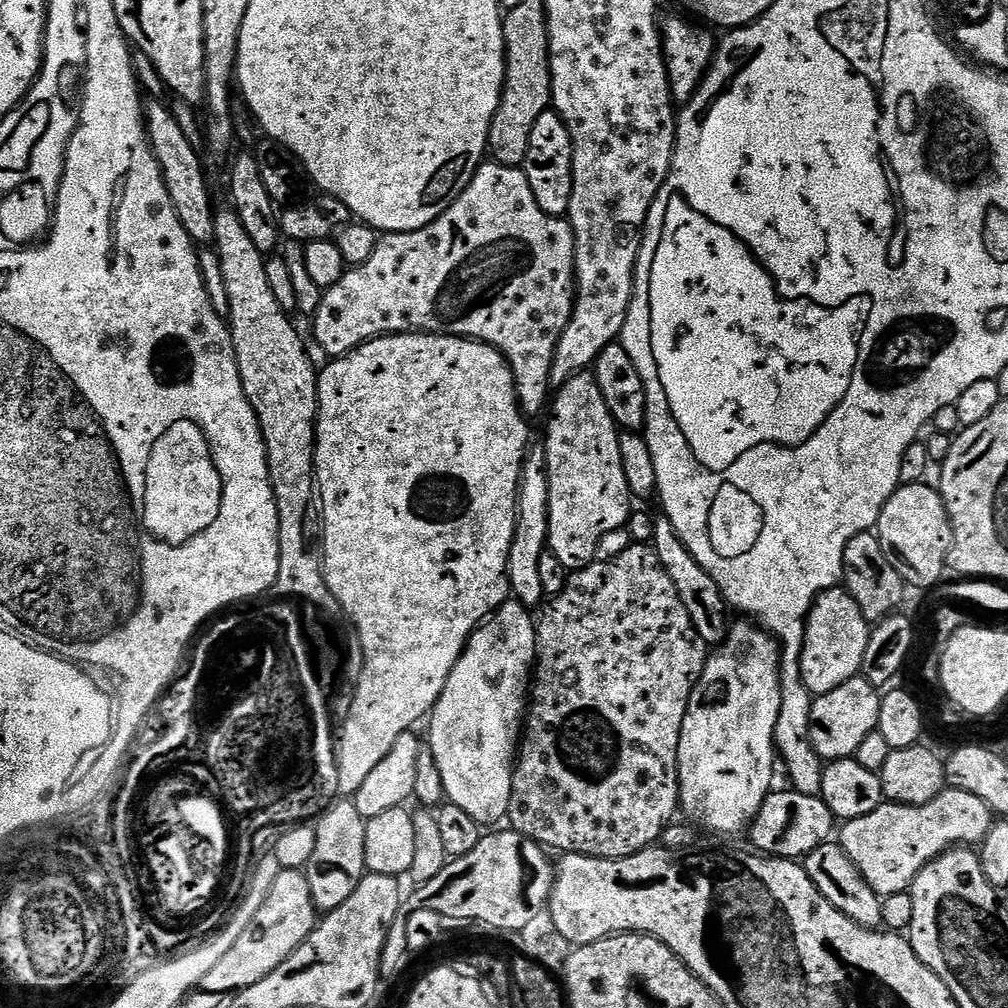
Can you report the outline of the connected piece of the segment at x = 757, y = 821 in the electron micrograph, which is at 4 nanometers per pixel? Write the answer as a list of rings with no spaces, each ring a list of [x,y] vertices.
[[[793,788],[786,790],[774,790],[765,796],[762,806],[759,808],[759,814],[755,817],[748,828],[748,835],[755,848],[755,851],[763,855],[777,856],[780,859],[800,860],[813,852],[818,845],[827,843],[831,839],[831,832],[835,831],[836,819],[823,799],[819,796],[804,795]]]

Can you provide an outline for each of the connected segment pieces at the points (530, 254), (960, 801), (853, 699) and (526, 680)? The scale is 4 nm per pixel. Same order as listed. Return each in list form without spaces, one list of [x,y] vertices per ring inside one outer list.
[[[485,162],[474,174],[470,186],[466,186],[466,190],[462,190],[460,197],[452,201],[452,205],[438,219],[430,222],[430,226],[413,232],[389,232],[381,235],[374,246],[374,254],[370,254],[367,262],[349,267],[344,276],[338,278],[338,282],[323,293],[321,304],[316,314],[311,317],[310,323],[312,323],[312,332],[316,335],[321,350],[328,355],[328,358],[339,358],[347,352],[353,352],[354,349],[362,347],[367,340],[377,340],[379,336],[391,336],[398,332],[431,332],[445,336],[462,336],[478,340],[482,344],[489,344],[491,348],[497,348],[499,352],[503,352],[505,360],[512,367],[512,373],[516,379],[516,396],[520,400],[520,408],[524,415],[535,418],[543,408],[545,411],[550,404],[552,363],[558,346],[558,338],[562,330],[566,330],[572,317],[575,290],[576,243],[571,224],[567,219],[546,214],[542,206],[538,206],[534,198],[534,190],[530,190],[530,182],[526,178],[523,167],[511,168],[495,162]]]
[[[945,787],[944,791],[934,798],[934,802],[926,802],[926,806],[906,806],[905,804],[883,803],[878,810],[866,814],[862,818],[854,818],[839,829],[838,843],[844,847],[846,854],[862,870],[866,882],[882,898],[890,894],[907,892],[912,887],[914,878],[930,863],[937,860],[943,852],[957,846],[976,846],[986,838],[986,834],[994,823],[994,813],[982,802],[982,798],[974,798],[974,794],[966,794],[966,790]]]
[[[863,675],[850,678],[838,686],[838,690],[830,690],[830,694],[822,694],[815,697],[810,710],[810,742],[816,753],[820,755],[821,761],[831,762],[834,760],[847,760],[855,757],[858,746],[866,739],[866,734],[878,729],[878,710],[880,709],[881,693],[877,685],[865,680]]]
[[[509,598],[498,611],[493,612],[469,638],[427,721],[426,744],[432,748],[441,771],[447,803],[462,806],[462,810],[466,810],[466,814],[481,826],[499,825],[496,823],[508,815],[512,773],[518,759],[518,745],[522,740],[522,725],[526,720],[530,681],[536,663],[536,625],[533,613],[515,598]]]

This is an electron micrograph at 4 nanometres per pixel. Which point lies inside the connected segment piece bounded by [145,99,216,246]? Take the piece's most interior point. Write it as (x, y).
(183, 172)

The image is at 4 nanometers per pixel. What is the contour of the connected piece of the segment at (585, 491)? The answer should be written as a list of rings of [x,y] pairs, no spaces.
[[[591,371],[580,372],[577,376],[571,376],[555,393],[554,399],[550,404],[550,413],[552,417],[548,420],[548,444],[546,451],[548,454],[548,481],[550,482],[550,498],[548,499],[548,548],[566,566],[569,570],[579,570],[587,568],[589,564],[597,559],[596,551],[600,548],[600,543],[607,538],[611,532],[616,532],[625,527],[628,523],[628,517],[634,511],[634,497],[628,488],[625,471],[622,468],[622,455],[619,450],[619,440],[621,433],[618,431],[616,419],[610,414],[606,406],[606,398],[602,398],[602,390],[598,390],[598,382]]]

